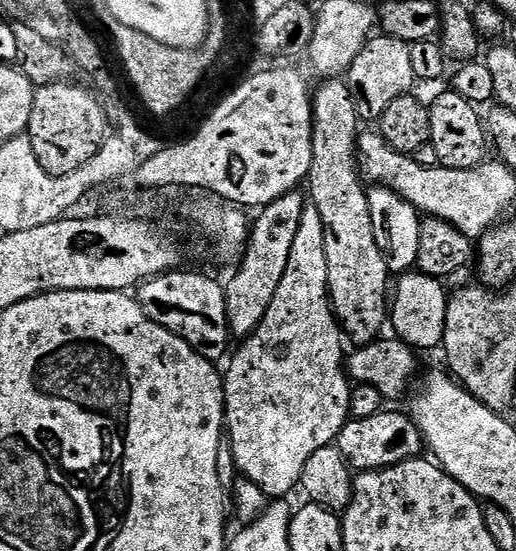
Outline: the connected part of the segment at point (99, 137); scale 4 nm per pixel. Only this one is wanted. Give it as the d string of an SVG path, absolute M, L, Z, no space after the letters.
M77 83L43 85L33 94L27 135L35 158L39 158L39 166L52 176L71 174L71 170L79 170L79 166L91 162L107 138L107 117L98 93Z

